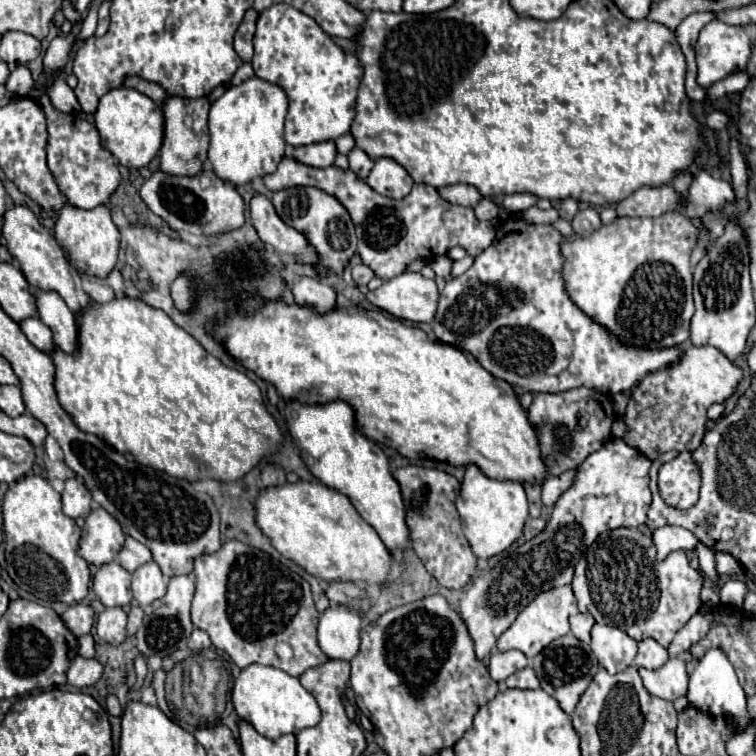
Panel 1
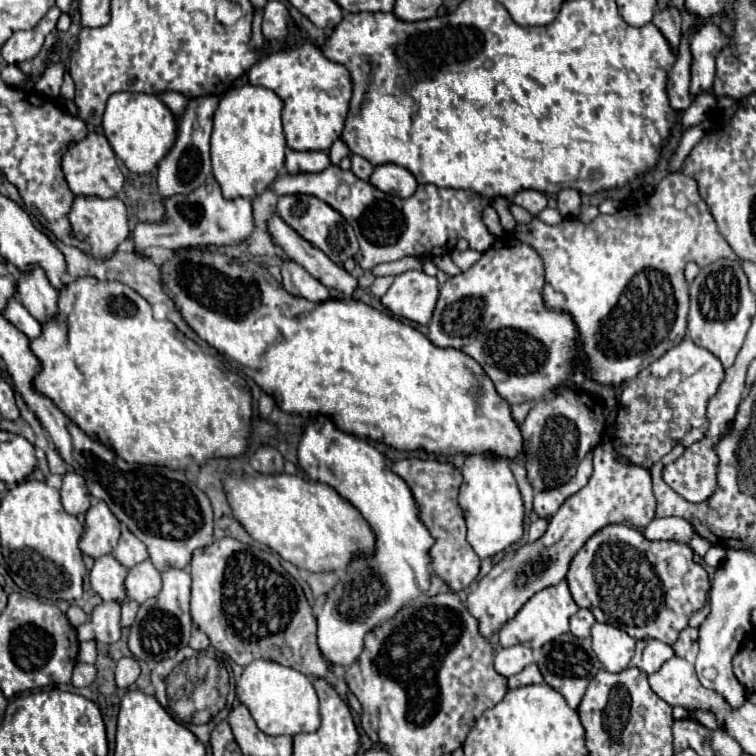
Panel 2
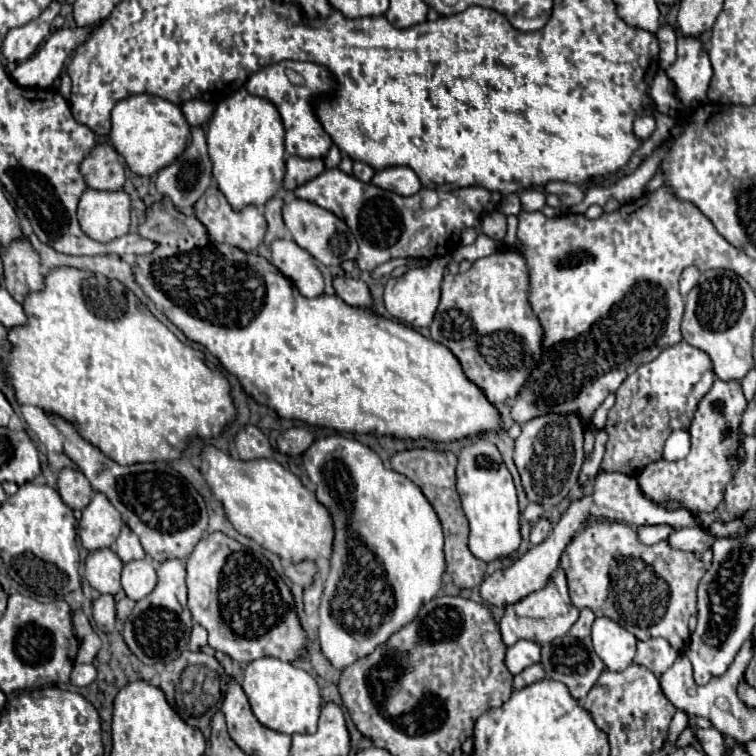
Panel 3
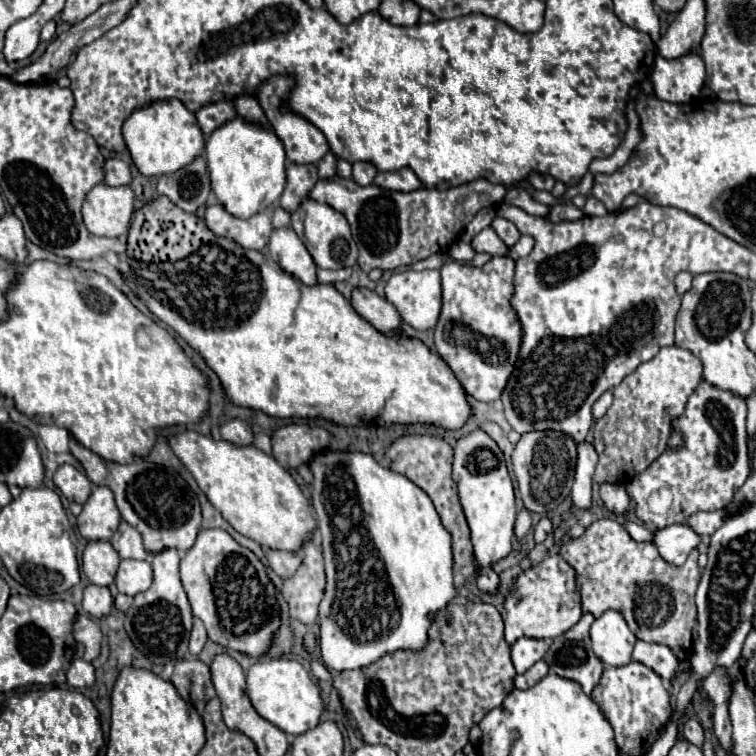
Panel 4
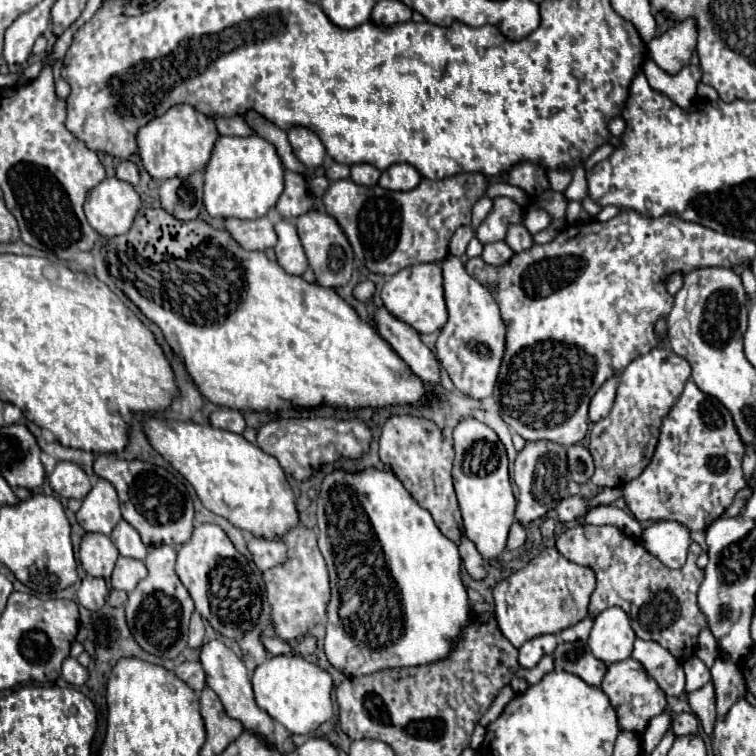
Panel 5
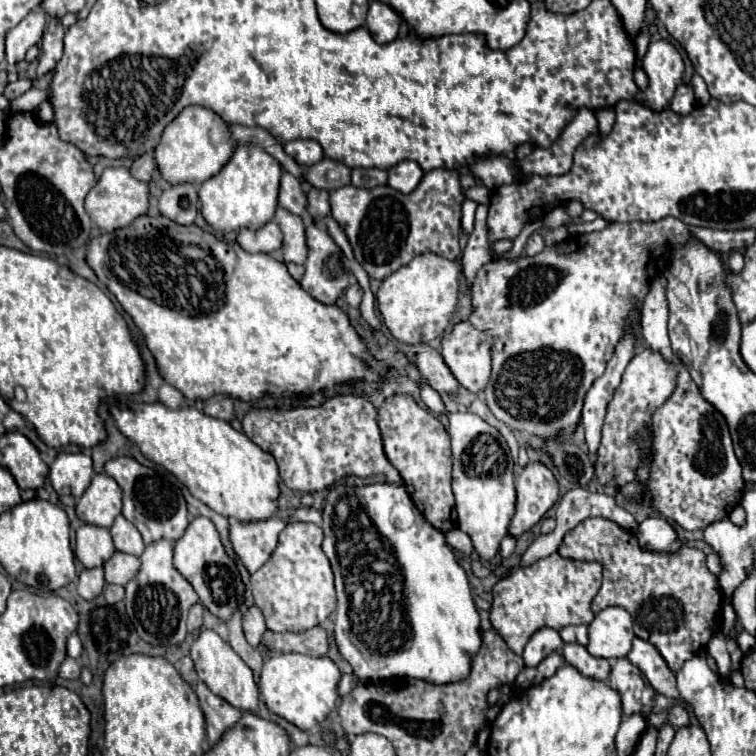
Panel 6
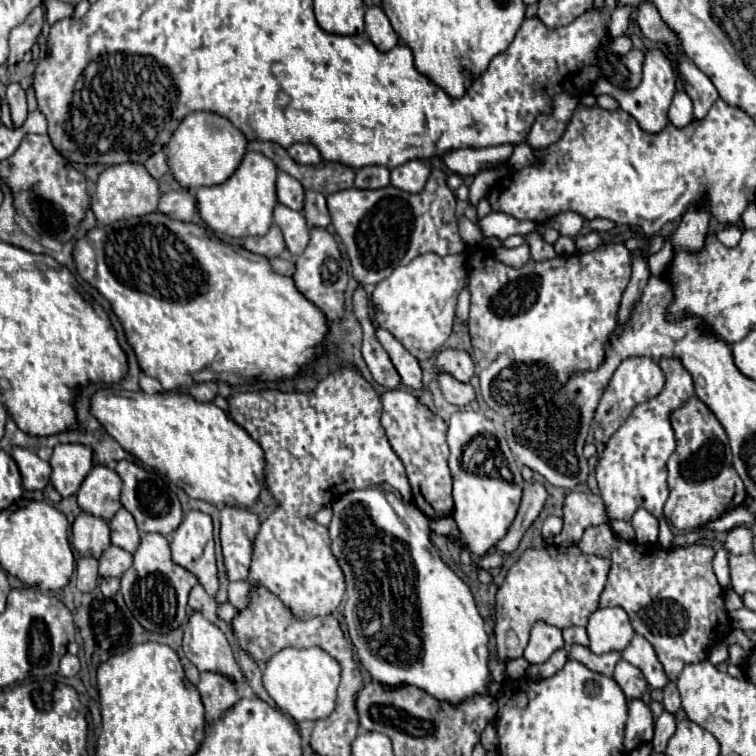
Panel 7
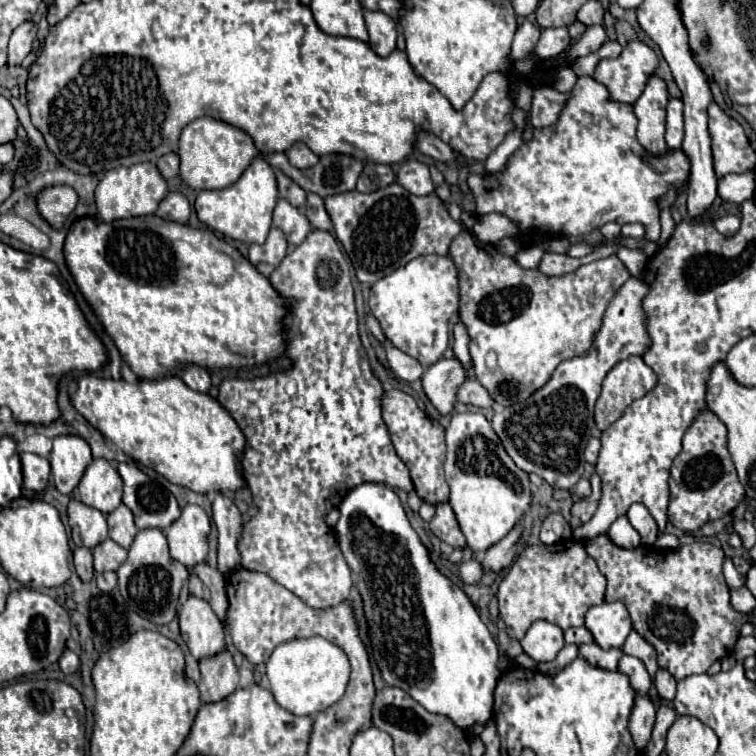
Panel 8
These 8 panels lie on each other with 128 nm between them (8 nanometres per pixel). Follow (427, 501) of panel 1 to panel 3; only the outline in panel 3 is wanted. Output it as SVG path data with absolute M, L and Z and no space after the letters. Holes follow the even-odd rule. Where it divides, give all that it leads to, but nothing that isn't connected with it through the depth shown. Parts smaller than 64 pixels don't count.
M426 448L402 450L390 458L390 466L392 466L392 470L406 474L406 478L410 478L416 486L420 486L424 496L434 506L434 510L442 522L444 538L446 538L446 546L444 546L446 572L452 576L454 584L458 588L478 586L484 578L486 564L482 560L478 560L468 548L468 520L462 512L460 496L456 492L456 456L452 452L446 452L446 450L426 450Z

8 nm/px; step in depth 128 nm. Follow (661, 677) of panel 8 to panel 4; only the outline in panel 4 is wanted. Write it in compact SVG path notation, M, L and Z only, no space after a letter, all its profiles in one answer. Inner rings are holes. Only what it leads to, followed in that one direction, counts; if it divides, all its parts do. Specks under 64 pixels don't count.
M686 720L684 724L682 724L682 736L688 740L688 742L692 742L692 744L696 744L696 746L702 746L704 744L704 730L702 730L702 726L700 726L700 722L698 720Z

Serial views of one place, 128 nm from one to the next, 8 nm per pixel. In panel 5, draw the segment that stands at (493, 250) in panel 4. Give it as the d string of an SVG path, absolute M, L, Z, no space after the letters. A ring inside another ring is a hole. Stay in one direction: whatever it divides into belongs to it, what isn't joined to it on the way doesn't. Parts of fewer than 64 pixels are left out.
M506 196L494 198L494 206L484 222L478 226L476 236L482 244L504 240L510 224L520 224L520 206L516 206L512 198Z

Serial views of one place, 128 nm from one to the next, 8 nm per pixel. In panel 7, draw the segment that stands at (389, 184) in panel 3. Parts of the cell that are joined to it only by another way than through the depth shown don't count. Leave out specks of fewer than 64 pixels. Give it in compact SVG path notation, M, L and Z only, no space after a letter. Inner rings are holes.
M410 160L392 170L392 186L400 188L404 192L418 194L426 186L428 176L430 176L430 168L424 166L424 162Z

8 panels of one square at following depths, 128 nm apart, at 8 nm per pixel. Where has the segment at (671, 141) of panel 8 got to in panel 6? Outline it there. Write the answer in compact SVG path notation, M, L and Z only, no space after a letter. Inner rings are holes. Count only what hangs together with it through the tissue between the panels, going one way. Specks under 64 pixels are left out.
M680 84L676 88L676 94L674 94L672 102L670 102L670 110L678 112L682 116L686 116L686 114L690 114L694 110L694 92L692 92L692 88L688 84Z

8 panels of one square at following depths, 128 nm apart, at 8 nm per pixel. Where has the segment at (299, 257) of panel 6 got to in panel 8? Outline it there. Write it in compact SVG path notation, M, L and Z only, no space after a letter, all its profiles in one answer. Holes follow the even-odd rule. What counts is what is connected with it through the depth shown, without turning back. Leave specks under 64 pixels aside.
M278 198L278 204L274 208L274 226L280 228L290 244L302 244L302 240L310 234L312 226L302 214L302 210L294 208L290 202Z

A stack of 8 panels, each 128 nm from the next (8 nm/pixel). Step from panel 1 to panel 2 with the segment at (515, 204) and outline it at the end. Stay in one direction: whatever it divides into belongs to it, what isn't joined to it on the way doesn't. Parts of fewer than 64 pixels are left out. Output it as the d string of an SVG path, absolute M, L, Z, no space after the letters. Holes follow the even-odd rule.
M522 190L512 198L512 202L526 208L532 216L538 216L546 208L546 194L538 190Z

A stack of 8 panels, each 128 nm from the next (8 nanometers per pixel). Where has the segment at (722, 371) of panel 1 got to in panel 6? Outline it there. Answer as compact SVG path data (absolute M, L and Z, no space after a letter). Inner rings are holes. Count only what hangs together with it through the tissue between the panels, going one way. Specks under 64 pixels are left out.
M642 348L634 358L628 362L622 382L616 388L608 412L602 426L602 442L598 448L598 460L596 460L596 474L600 484L622 488L636 476L636 466L640 460L640 448L648 446L646 442L634 442L634 436L640 428L650 426L650 418L658 406L662 406L670 394L676 388L676 374L678 368L670 362L666 362L658 352L650 348Z

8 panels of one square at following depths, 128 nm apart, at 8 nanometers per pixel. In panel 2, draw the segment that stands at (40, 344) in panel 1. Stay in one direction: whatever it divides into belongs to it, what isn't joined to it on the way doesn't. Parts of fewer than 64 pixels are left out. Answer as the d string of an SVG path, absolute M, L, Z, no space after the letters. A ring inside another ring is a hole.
M10 298L10 300L8 300L6 308L2 310L2 316L4 316L8 322L12 322L18 330L22 330L30 340L38 338L40 332L42 332L40 322L20 304L18 298Z

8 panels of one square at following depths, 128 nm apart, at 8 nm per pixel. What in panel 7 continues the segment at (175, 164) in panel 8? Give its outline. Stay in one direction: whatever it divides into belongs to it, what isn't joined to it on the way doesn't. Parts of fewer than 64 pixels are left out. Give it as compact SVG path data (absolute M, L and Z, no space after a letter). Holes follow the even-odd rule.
M156 152L154 156L150 156L148 160L146 160L146 170L156 178L156 180L160 180L166 172L168 172L168 158L166 158L166 154L164 152Z

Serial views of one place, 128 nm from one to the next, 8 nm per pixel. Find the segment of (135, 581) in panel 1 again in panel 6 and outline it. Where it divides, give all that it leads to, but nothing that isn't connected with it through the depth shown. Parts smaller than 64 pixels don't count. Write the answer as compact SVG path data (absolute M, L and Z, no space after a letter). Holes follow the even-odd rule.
M114 552L114 556L104 564L104 578L108 584L124 586L130 578L136 576L138 568L140 568L140 560L136 556Z

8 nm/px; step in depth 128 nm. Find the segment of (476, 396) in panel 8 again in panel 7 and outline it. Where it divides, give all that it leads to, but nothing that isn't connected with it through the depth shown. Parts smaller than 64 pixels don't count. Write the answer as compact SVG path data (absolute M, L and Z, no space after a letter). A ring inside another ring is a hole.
M438 374L438 384L442 388L444 398L454 406L466 406L476 400L476 390L470 384L454 380L450 374Z

